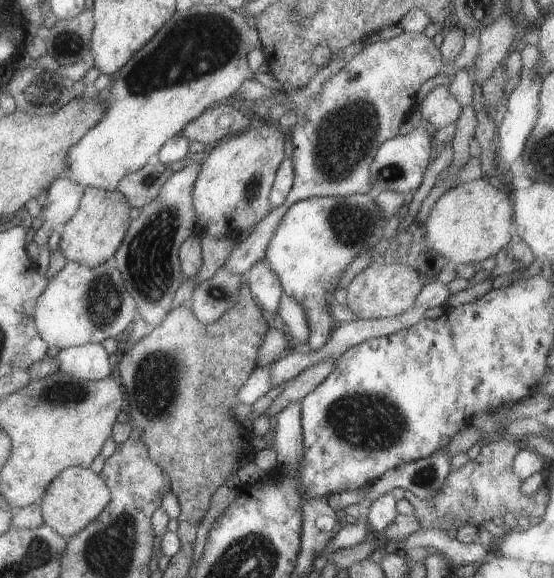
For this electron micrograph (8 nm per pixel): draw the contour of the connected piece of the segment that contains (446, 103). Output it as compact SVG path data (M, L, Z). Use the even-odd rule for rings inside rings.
M445 85L429 90L422 101L416 103L415 108L424 122L432 124L436 129L456 122L461 112L460 104Z

